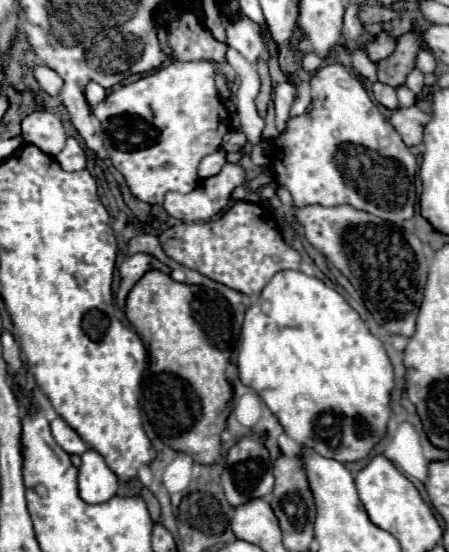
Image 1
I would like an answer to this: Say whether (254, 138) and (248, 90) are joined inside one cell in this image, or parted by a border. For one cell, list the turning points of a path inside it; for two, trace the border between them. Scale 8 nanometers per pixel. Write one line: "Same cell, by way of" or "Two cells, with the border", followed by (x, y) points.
Same cell, by way of (248, 114)

